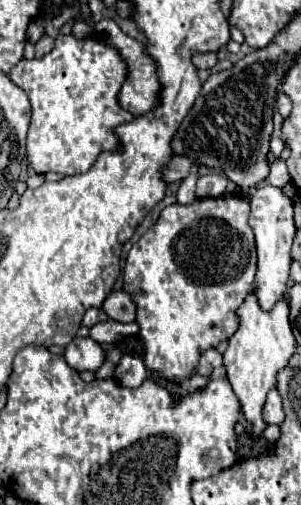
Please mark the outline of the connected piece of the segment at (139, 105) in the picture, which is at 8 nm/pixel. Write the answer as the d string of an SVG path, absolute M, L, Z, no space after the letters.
M102 19L102 21L98 21L98 23L94 25L94 31L96 31L96 35L100 35L106 43L114 45L114 47L122 53L122 57L126 59L126 63L128 63L130 73L128 73L126 83L122 85L120 95L118 95L120 105L122 105L126 111L130 111L134 117L146 115L148 111L156 109L158 103L160 103L160 89L162 89L162 87L160 87L160 81L158 81L158 73L156 73L156 61L146 53L146 43L128 37L112 19Z

